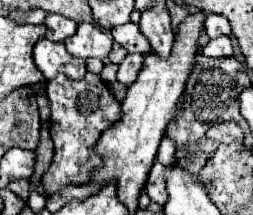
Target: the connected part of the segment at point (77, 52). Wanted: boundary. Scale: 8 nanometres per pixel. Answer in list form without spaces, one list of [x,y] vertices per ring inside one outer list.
[[[87,22],[79,24],[77,32],[73,36],[69,36],[69,40],[65,40],[69,54],[73,54],[77,58],[95,56],[99,60],[107,58],[107,54],[111,52],[111,44],[113,44],[111,34],[105,34],[97,26],[87,24]]]

